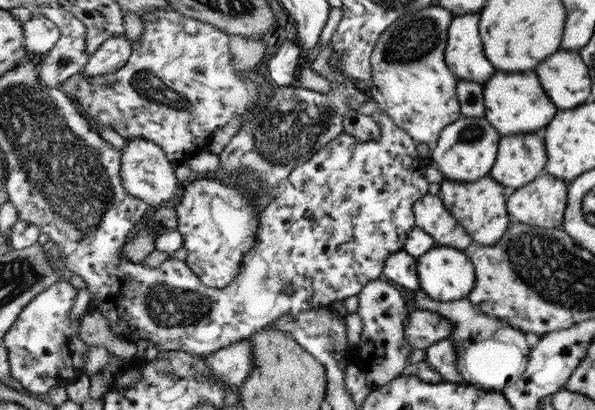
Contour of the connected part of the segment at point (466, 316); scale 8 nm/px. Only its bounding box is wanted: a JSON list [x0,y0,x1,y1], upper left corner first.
[409,286,532,391]

